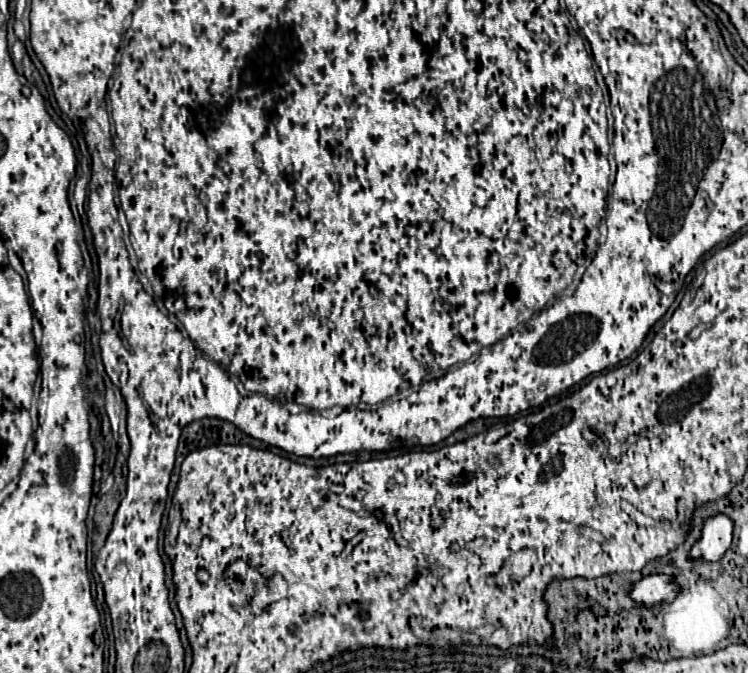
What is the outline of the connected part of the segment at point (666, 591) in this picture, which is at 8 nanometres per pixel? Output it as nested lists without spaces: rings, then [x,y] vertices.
[[[648,574],[632,584],[628,596],[638,606],[658,606],[668,604],[680,594],[680,584],[674,574]]]

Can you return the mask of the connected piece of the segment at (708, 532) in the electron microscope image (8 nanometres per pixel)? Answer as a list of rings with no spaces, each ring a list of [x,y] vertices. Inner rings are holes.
[[[712,514],[702,522],[702,534],[690,548],[692,562],[718,562],[732,542],[732,520],[726,514]]]

